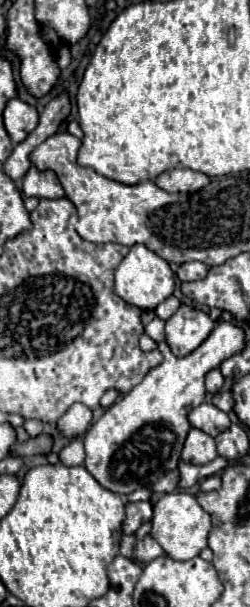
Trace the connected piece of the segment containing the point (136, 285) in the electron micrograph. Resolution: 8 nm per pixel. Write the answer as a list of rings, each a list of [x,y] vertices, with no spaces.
[[[132,246],[130,252],[126,254],[126,258],[116,268],[114,290],[124,302],[128,302],[128,304],[132,304],[140,310],[154,310],[160,302],[164,302],[168,296],[172,296],[172,292],[174,292],[174,272],[172,272],[172,268],[168,266],[166,260],[158,258],[146,246]]]

